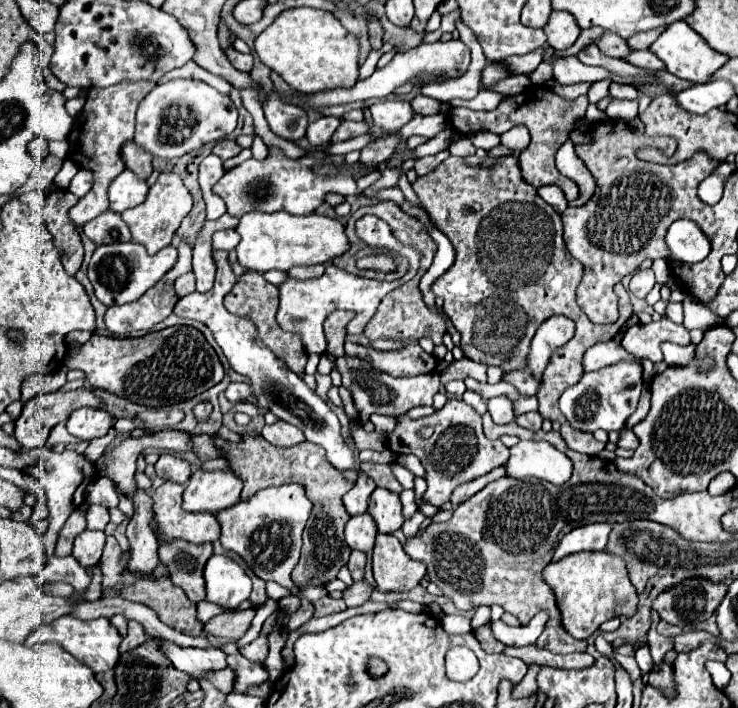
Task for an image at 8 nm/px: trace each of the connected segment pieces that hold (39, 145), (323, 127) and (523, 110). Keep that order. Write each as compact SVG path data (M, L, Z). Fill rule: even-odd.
M34 138L34 140L28 144L28 150L30 150L30 154L32 154L38 162L48 156L48 144L44 142L44 138Z
M326 116L310 122L308 128L306 128L306 138L308 138L308 142L310 142L314 148L322 148L322 146L330 144L330 136L332 136L334 130L338 128L338 124L340 124L338 118L326 118Z
M528 86L522 94L504 98L500 102L500 106L496 110L490 110L490 112L474 112L468 108L450 108L448 120L450 120L452 130L458 132L460 136L472 136L472 134L482 132L482 130L492 132L492 134L504 134L506 130L510 130L518 124L524 124L530 130L532 144L520 154L522 176L534 188L540 188L544 184L556 184L562 188L562 192L566 194L568 200L574 200L574 198L578 198L578 186L572 180L564 178L556 170L554 154L556 154L558 146L568 138L568 130L574 126L574 122L584 118L586 106L588 106L586 96L580 96L576 100L566 100L546 86ZM556 126L560 126L560 128L556 128Z

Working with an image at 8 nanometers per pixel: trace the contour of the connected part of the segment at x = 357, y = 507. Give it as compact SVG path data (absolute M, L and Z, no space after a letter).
M358 472L358 480L356 480L354 488L344 494L346 512L348 512L350 516L364 514L364 512L368 510L368 498L370 498L370 494L374 492L374 488L376 488L374 480L372 480L368 474Z

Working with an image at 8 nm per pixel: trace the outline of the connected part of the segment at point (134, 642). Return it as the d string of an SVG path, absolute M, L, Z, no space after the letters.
M128 622L128 634L126 638L122 640L120 644L120 652L130 652L138 646L142 646L146 642L146 634L144 634L144 628L138 624L138 622Z

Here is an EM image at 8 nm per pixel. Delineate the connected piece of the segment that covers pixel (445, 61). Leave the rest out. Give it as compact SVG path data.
M450 40L450 42L432 42L432 44L420 44L418 48L412 48L408 52L398 52L388 66L376 70L368 80L358 80L352 88L336 88L330 92L318 92L314 96L304 96L306 102L298 98L284 98L286 102L298 104L302 108L320 108L320 106L336 106L346 102L364 102L370 98L386 98L390 96L398 86L406 84L412 78L426 78L426 76L446 76L446 72L466 72L470 64L470 48L462 40Z

